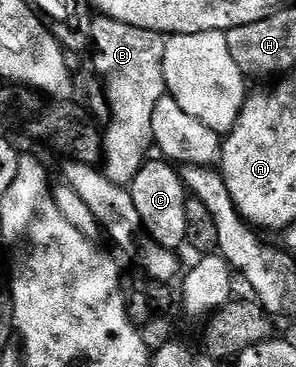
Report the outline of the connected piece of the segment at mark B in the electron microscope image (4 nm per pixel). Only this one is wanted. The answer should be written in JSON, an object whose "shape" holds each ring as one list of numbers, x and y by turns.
{"shape":[[96,16,91,23,91,43,95,53,95,69,98,80,107,97,107,112,111,126,103,133,103,163,101,171,114,185,130,186,131,180,141,171,141,167,149,160,150,149,153,149,153,111,155,105,167,93,165,83,165,43,167,37,157,31,145,31,141,27,129,27,129,23,121,23,112,17]]}

